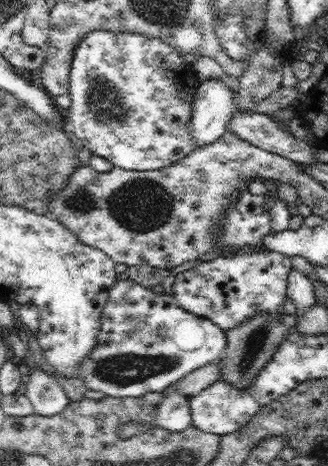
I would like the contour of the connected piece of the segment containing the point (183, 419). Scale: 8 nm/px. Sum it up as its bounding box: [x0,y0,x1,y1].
[154,386,192,432]

